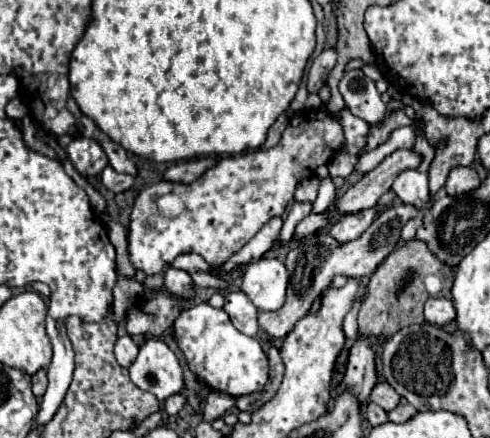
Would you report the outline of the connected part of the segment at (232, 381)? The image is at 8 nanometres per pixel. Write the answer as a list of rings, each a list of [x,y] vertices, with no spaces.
[[[199,303],[185,309],[175,319],[175,341],[197,379],[215,391],[229,393],[233,397],[249,395],[263,391],[269,379],[269,361],[259,341],[239,333],[229,315],[223,309],[211,307],[209,303]]]

